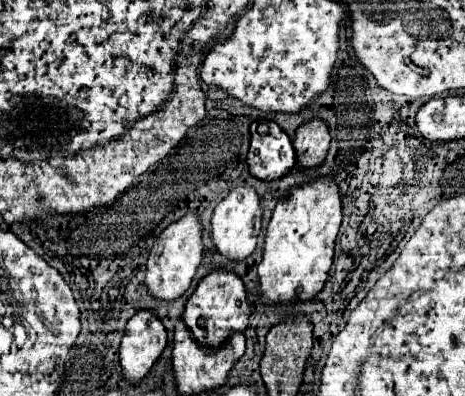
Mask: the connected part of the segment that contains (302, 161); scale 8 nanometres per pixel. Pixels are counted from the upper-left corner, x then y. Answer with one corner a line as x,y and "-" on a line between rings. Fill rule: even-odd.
313,118
297,128
293,146
297,154
297,164
301,168
317,166
325,160
327,148
329,148
329,126
321,118

